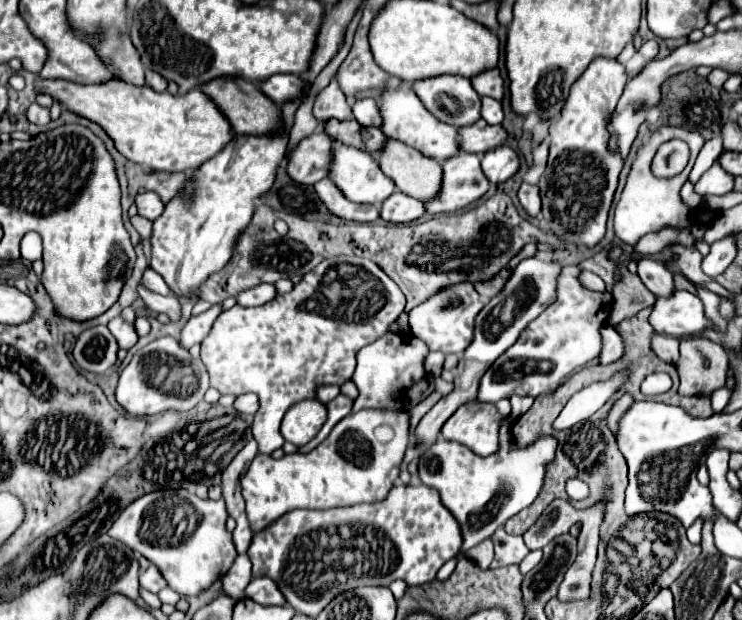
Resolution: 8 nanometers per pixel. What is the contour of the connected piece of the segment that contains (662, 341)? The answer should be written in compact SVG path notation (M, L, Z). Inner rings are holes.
M654 335L652 348L662 361L676 363L678 361L678 339L666 335Z

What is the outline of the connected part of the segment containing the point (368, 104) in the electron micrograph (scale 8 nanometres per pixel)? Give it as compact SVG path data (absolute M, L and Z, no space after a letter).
M358 99L352 103L352 115L362 127L380 127L378 119L378 105L374 99Z

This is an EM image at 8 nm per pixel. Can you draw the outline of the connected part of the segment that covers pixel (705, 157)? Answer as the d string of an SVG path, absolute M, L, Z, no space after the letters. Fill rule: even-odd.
M716 137L712 141L706 141L706 145L702 147L702 151L700 151L700 155L698 155L698 159L696 159L694 167L692 167L690 181L696 183L704 175L704 171L710 169L710 165L714 163L714 159L718 159L720 153L722 153L722 139L720 137Z

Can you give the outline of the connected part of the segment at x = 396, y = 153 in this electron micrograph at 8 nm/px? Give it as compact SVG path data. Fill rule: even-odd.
M390 137L376 153L376 159L384 175L388 175L402 193L420 201L426 201L438 193L442 167L436 159L426 157L414 147Z

